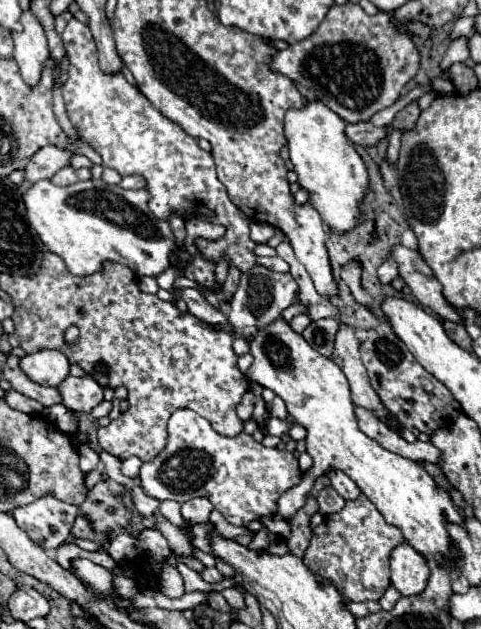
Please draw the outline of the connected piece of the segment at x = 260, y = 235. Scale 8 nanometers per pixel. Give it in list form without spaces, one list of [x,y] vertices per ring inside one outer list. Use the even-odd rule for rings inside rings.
[[[254,223],[254,225],[252,225],[252,237],[254,237],[254,241],[258,241],[258,243],[266,243],[276,231],[278,231],[278,229],[276,229],[274,225],[270,225],[270,223]]]

